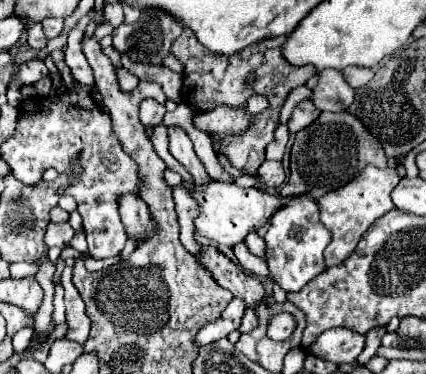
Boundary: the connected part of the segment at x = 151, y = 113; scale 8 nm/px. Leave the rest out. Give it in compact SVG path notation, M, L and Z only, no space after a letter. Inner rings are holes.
M143 98L141 106L139 106L139 118L145 126L157 126L161 124L161 118L165 114L165 106L159 104L153 98Z

